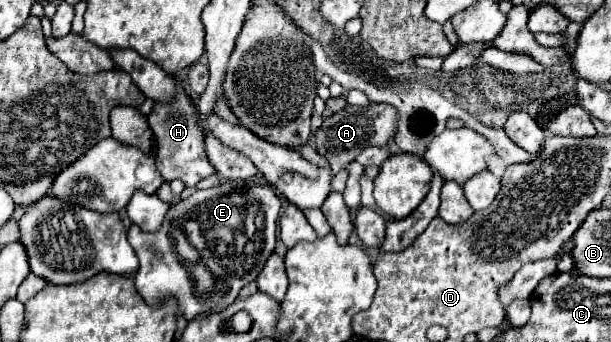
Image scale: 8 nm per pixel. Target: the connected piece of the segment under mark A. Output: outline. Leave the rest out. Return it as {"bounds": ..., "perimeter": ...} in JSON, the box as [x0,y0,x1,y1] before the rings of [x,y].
{"bounds":[315,103,397,173],"perimeter":[[[369,103],[367,107],[357,107],[357,105],[347,105],[343,111],[331,115],[321,123],[317,129],[315,137],[315,147],[317,151],[327,157],[333,173],[341,171],[341,167],[349,165],[357,153],[365,147],[387,147],[395,133],[397,133],[397,109],[387,103]]]}

